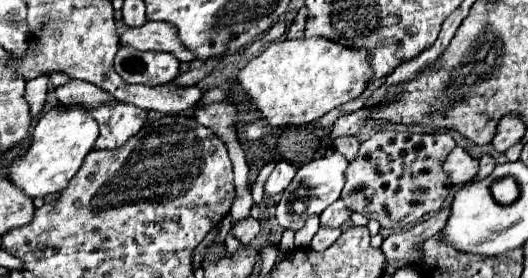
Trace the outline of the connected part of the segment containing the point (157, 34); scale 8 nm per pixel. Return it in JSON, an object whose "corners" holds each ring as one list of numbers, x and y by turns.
{"corners":[[145,22,139,28,129,28,121,36,121,46,131,46,135,50,171,52,181,62,195,60,193,52,183,48,183,44,179,42,175,28,165,22]]}

